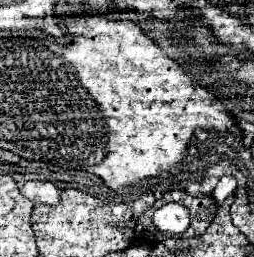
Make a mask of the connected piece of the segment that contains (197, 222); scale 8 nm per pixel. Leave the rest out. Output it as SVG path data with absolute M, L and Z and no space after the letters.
M173 189L173 191L167 191L159 201L155 201L151 205L151 209L147 209L143 215L147 219L151 219L153 211L159 209L161 205L169 203L169 201L177 201L177 203L185 205L189 209L189 213L191 213L191 227L184 232L185 237L197 237L197 235L201 235L209 227L209 223L215 217L215 211L217 211L217 203L215 203L215 199L211 195L197 195L197 197L193 197L187 191Z

